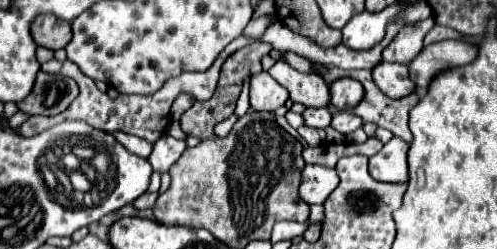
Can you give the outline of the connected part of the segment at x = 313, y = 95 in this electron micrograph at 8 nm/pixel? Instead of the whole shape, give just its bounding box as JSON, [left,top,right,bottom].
[269,60,331,108]

